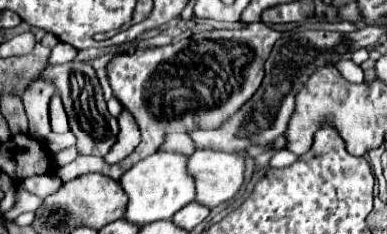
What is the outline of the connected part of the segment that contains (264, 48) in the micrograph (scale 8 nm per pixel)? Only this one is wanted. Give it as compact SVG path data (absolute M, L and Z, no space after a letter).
M263 22L247 24L241 30L209 30L193 34L191 38L173 42L169 46L137 50L123 54L107 66L111 76L113 96L133 114L141 130L141 144L131 156L119 164L107 164L97 156L77 156L71 164L57 170L63 182L87 172L101 172L111 178L121 178L133 164L159 150L169 132L213 130L233 116L261 86L263 64L273 44L283 34L271 30Z

